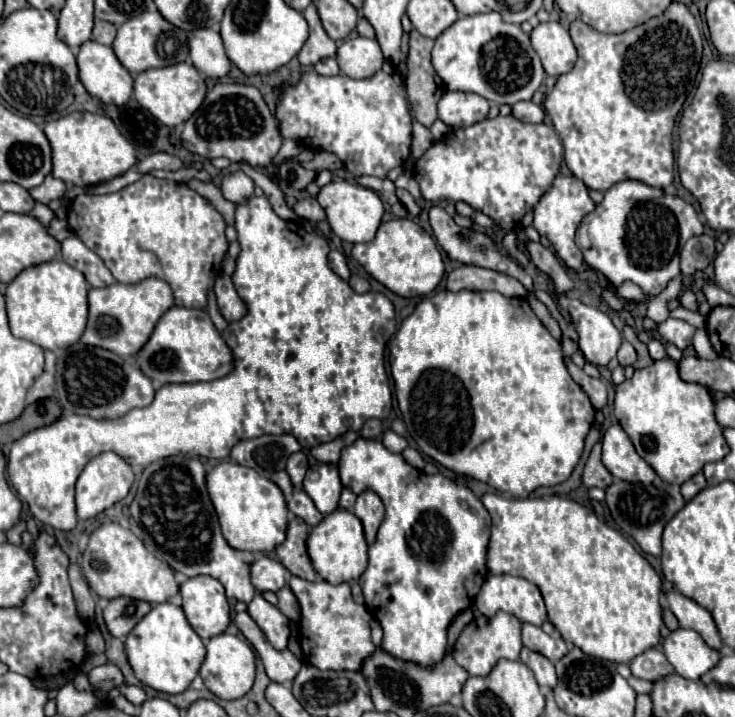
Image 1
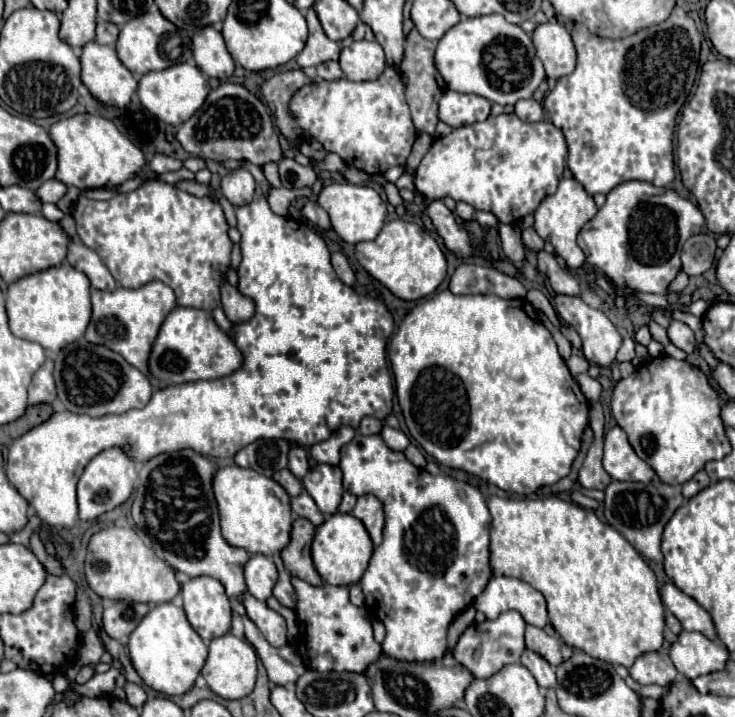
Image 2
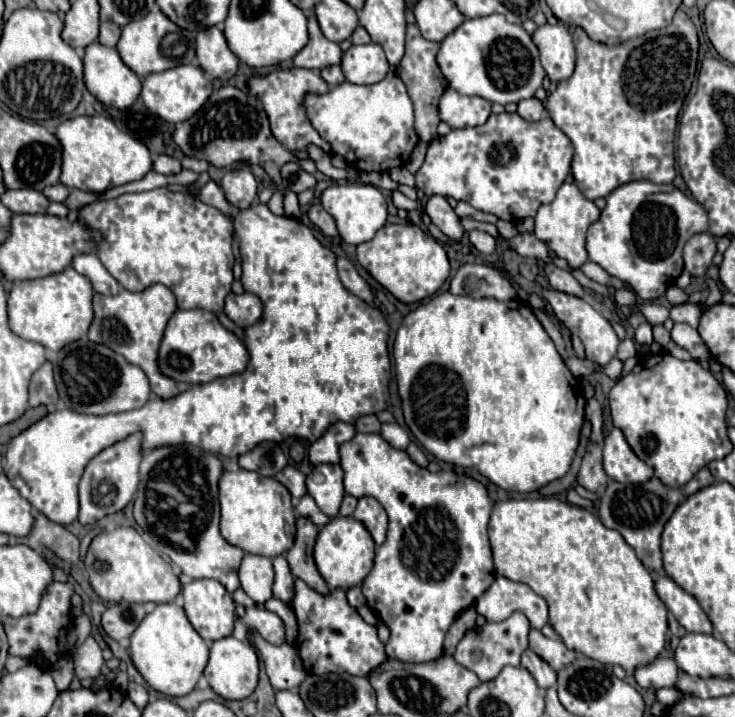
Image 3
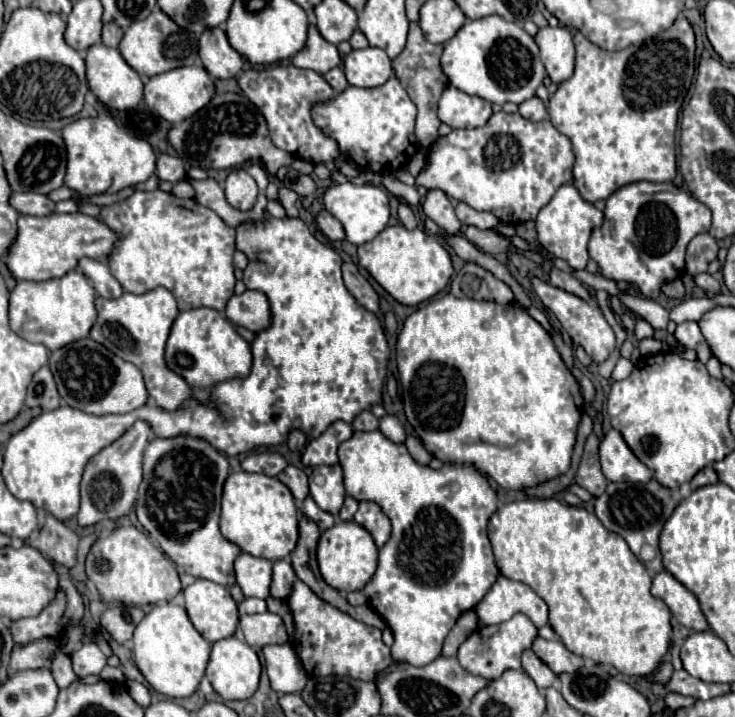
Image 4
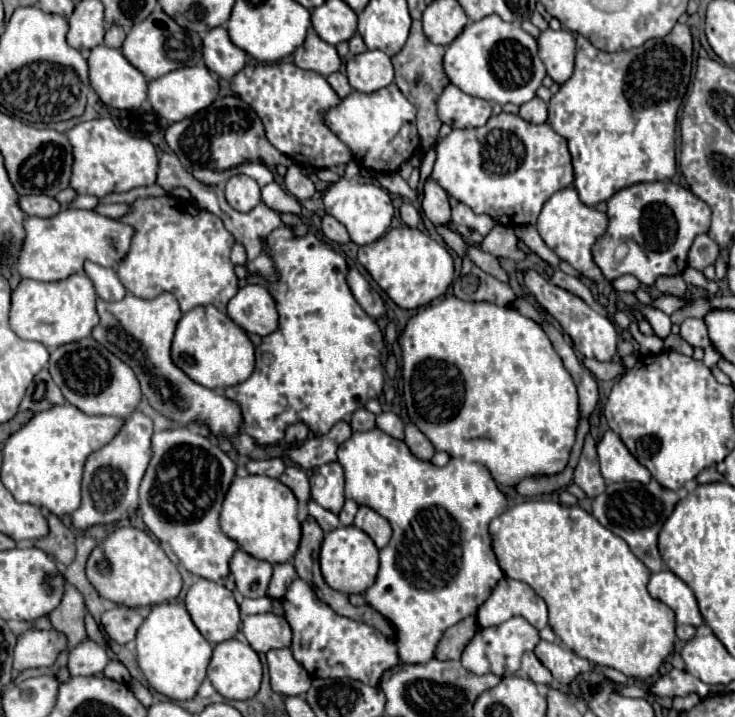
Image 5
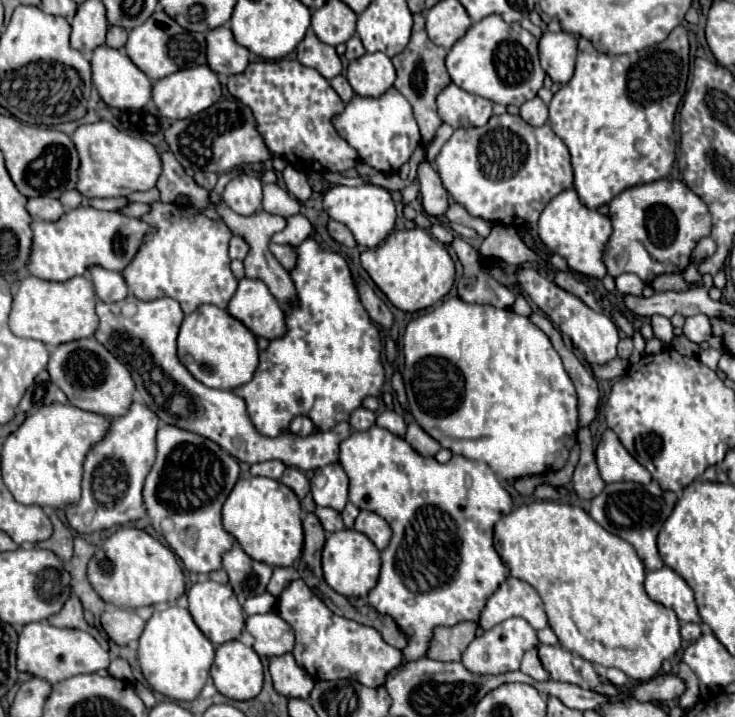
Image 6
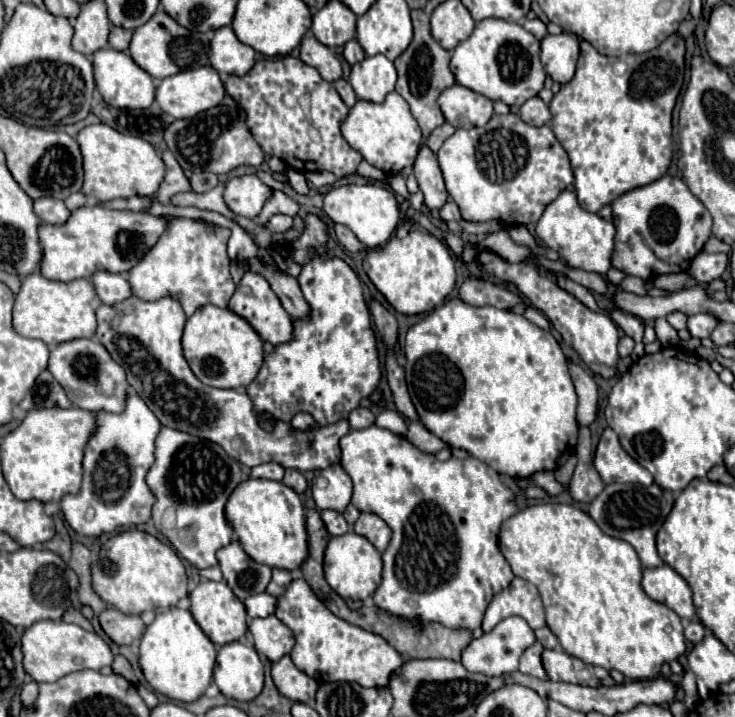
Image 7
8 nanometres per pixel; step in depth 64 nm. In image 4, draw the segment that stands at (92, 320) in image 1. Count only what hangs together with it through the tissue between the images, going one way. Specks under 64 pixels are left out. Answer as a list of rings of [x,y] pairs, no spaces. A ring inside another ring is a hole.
[[[158,286],[156,290],[144,294],[124,292],[120,298],[110,298],[110,300],[98,296],[96,310],[98,310],[98,318],[90,330],[90,338],[100,342],[102,346],[108,346],[108,350],[112,350],[120,358],[132,362],[142,370],[148,394],[156,402],[156,406],[164,410],[176,410],[182,406],[182,402],[188,396],[196,396],[200,402],[208,402],[206,390],[192,390],[186,384],[186,380],[182,380],[178,374],[168,370],[164,362],[164,346],[170,334],[170,326],[178,316],[178,306],[170,290]]]

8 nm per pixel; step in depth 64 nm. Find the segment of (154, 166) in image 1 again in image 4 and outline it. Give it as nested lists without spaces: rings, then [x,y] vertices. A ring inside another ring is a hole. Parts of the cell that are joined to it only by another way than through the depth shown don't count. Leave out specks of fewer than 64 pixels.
[[[160,154],[160,158],[156,160],[156,174],[160,180],[168,180],[168,182],[180,182],[186,178],[182,160],[170,154]]]

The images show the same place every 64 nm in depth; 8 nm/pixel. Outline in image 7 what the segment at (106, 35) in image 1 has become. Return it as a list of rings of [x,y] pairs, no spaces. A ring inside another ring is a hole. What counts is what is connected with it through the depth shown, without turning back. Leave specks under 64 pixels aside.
[[[112,26],[110,28],[110,36],[108,36],[108,46],[114,48],[114,50],[126,50],[128,44],[130,44],[130,38],[132,38],[132,32],[130,30]]]

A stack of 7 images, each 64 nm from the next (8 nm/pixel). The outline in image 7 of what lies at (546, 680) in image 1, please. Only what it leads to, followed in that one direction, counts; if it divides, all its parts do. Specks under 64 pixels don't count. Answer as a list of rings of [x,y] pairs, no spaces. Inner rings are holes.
[[[534,642],[526,652],[524,656],[520,658],[520,672],[522,674],[530,674],[530,676],[536,676],[540,680],[546,680],[546,672],[544,672],[544,666],[542,666],[542,644],[540,642]]]

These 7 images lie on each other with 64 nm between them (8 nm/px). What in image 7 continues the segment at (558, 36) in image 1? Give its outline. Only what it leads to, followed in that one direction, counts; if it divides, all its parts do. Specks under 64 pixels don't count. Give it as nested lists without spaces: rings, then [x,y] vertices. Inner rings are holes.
[[[562,32],[558,36],[548,34],[540,42],[540,60],[546,74],[558,82],[566,84],[576,72],[578,60],[578,36]]]

